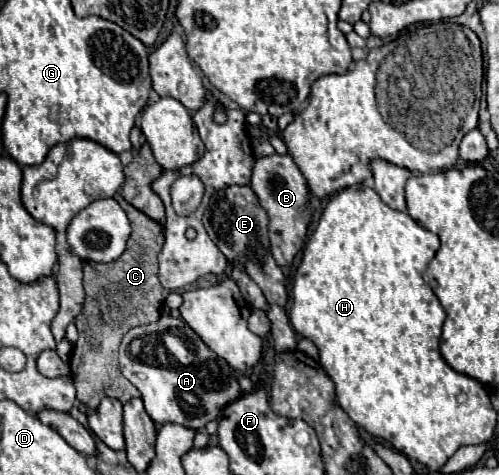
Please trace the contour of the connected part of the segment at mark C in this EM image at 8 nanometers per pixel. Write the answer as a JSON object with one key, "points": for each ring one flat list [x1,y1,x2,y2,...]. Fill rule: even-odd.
{"points":[[117,192,113,196,119,206,123,206,129,224,133,228,127,250,109,264,83,262,83,286,85,286,85,306,75,318,79,340,75,342,71,354,71,378,77,388,79,402,99,402,103,396,113,398,139,398,139,390,123,378,117,364,117,348,127,334,127,330,159,320,159,308,167,294,173,292,161,286,157,278,157,256,163,248,165,232,163,224,147,218,147,214,135,210,123,196],[141,314,141,318,139,318]]}

